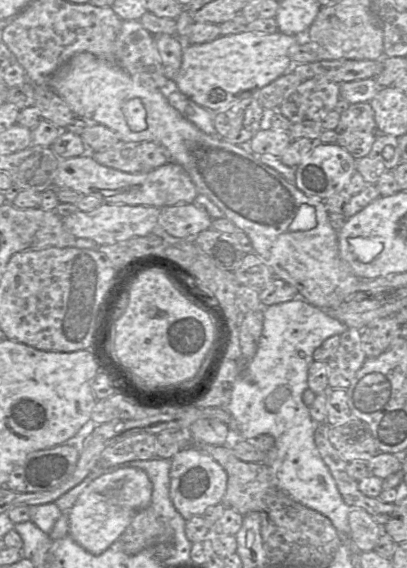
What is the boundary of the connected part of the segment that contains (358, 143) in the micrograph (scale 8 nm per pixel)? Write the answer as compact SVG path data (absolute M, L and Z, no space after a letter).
M356 103L340 114L334 130L336 144L349 152L356 160L368 157L373 143L384 135L378 128L370 103Z

